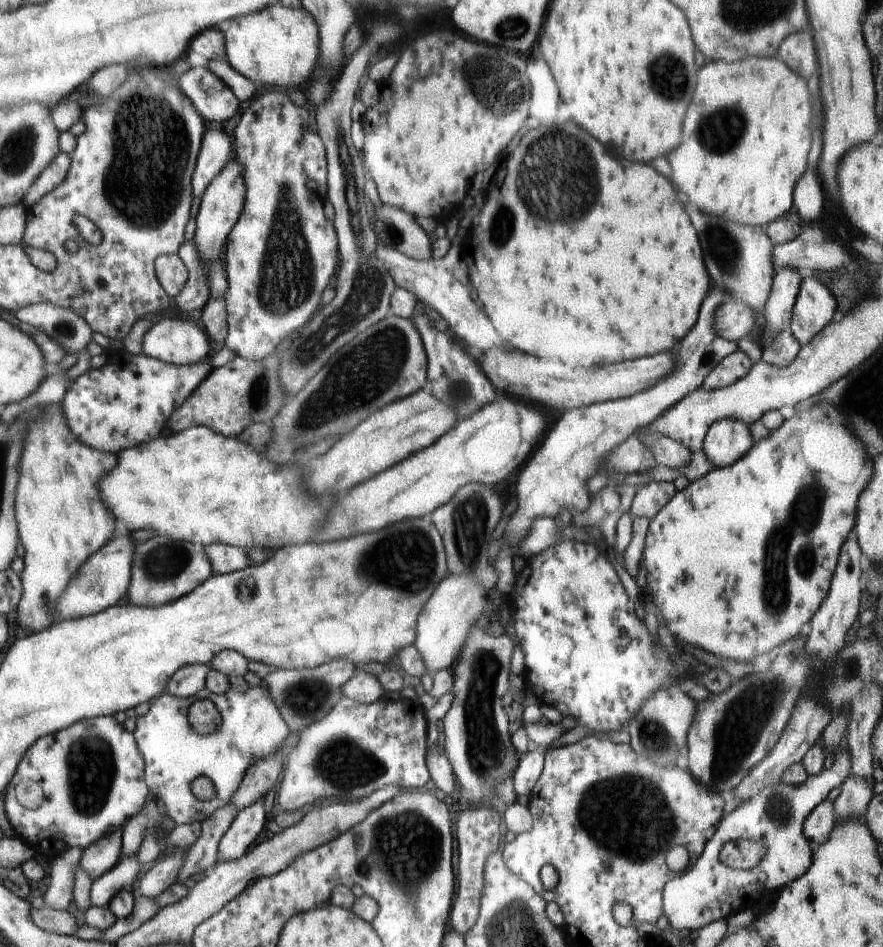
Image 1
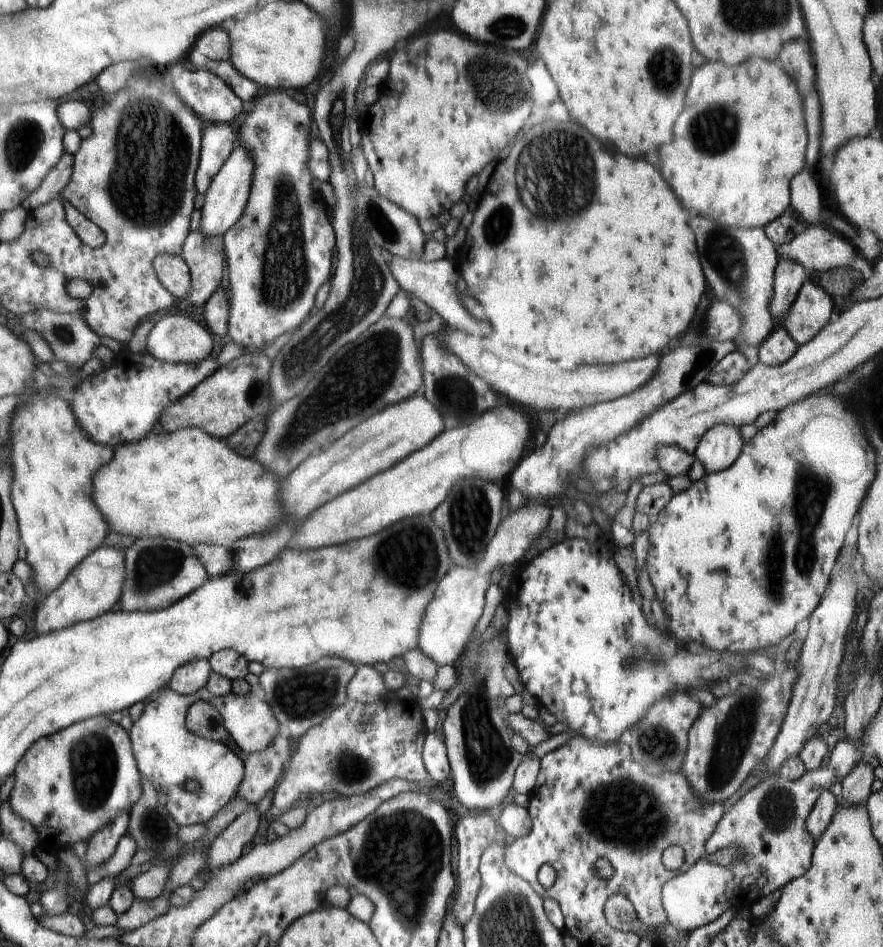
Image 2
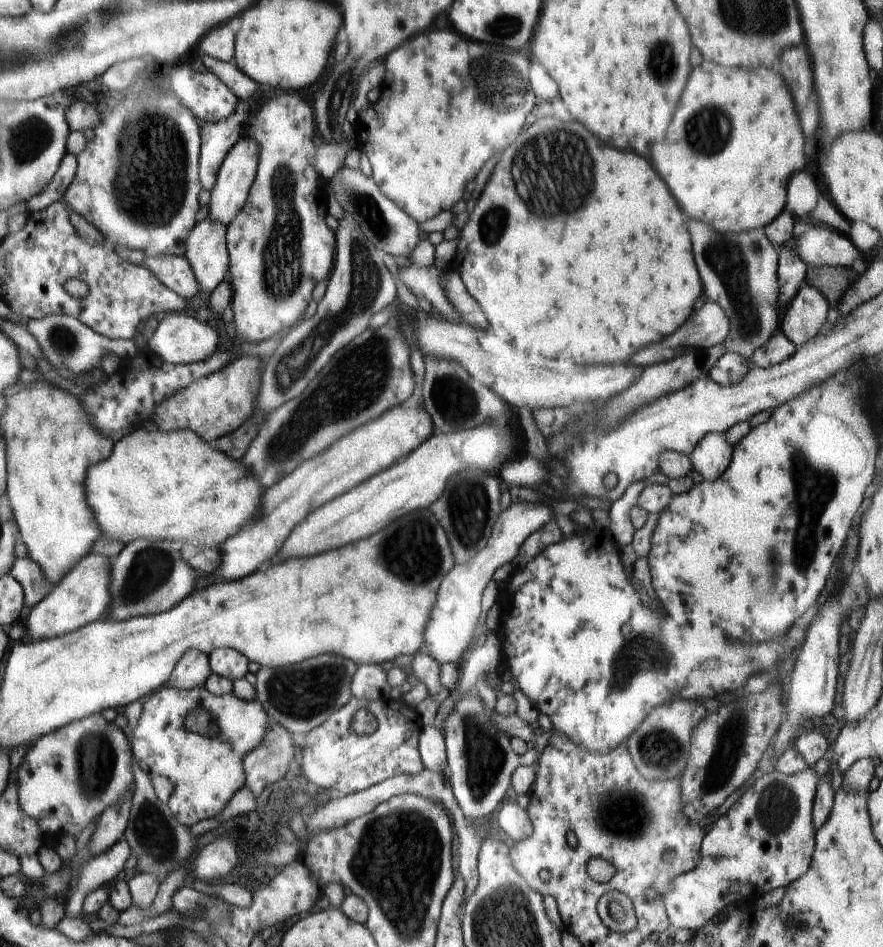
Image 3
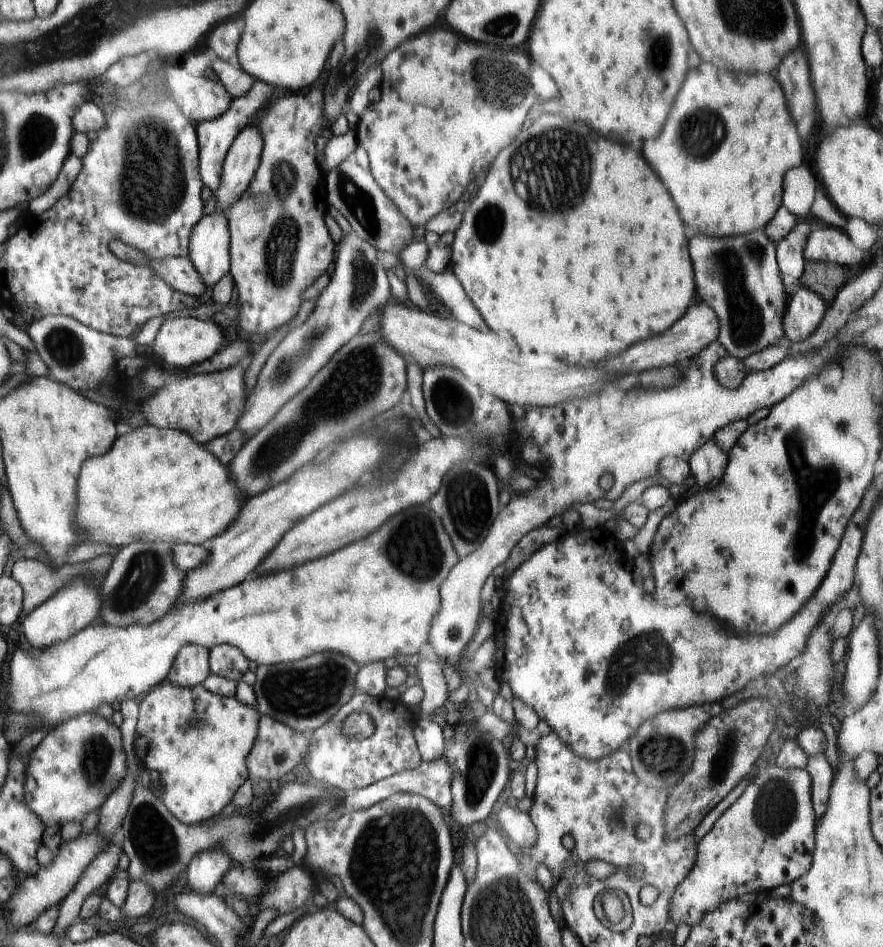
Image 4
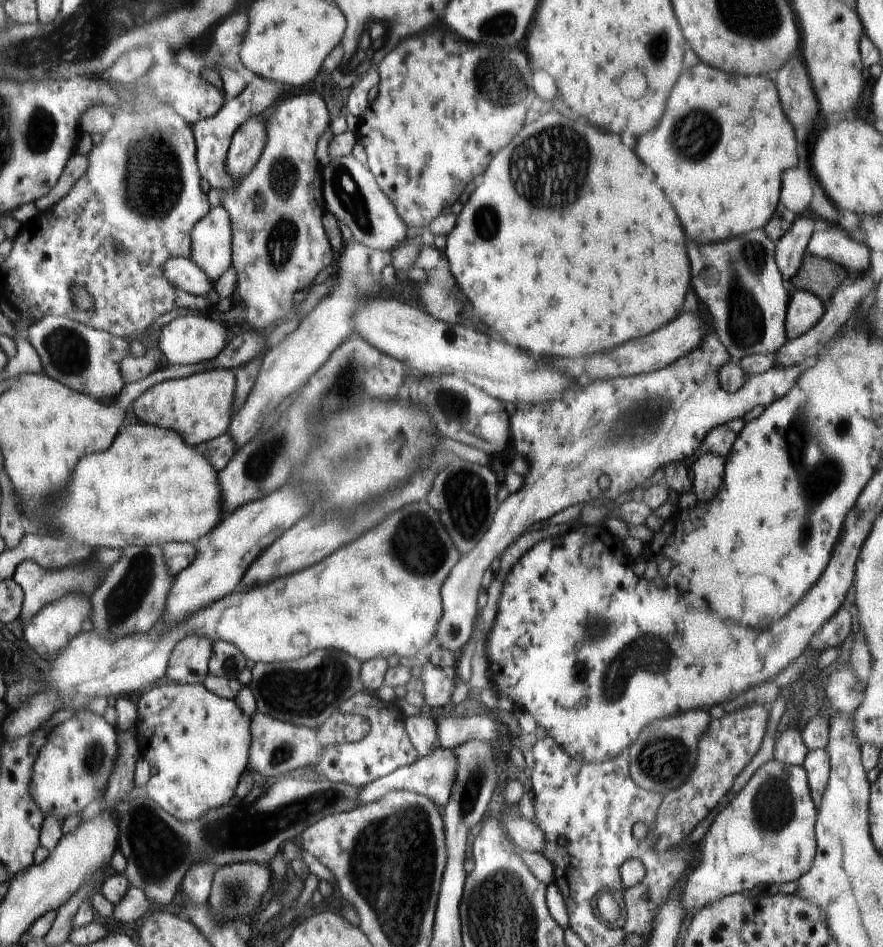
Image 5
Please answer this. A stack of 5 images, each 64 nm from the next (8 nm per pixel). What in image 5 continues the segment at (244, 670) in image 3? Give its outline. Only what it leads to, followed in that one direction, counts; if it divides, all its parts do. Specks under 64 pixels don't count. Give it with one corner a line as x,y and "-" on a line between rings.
216,640
208,662
208,675
216,678
238,679
246,666
245,656
233,643

